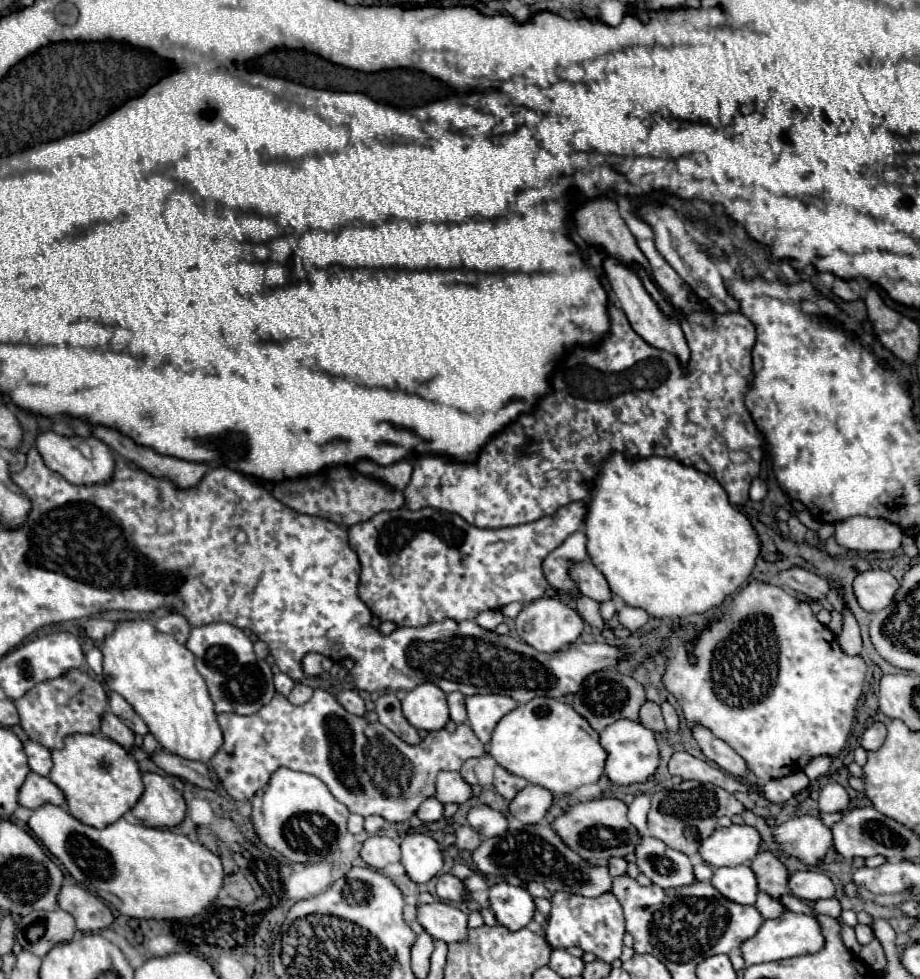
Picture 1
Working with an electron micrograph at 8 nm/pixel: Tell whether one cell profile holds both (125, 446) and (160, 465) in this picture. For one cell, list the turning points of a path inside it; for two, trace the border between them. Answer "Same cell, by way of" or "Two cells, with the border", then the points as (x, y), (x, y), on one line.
Same cell, by way of (143, 456)

